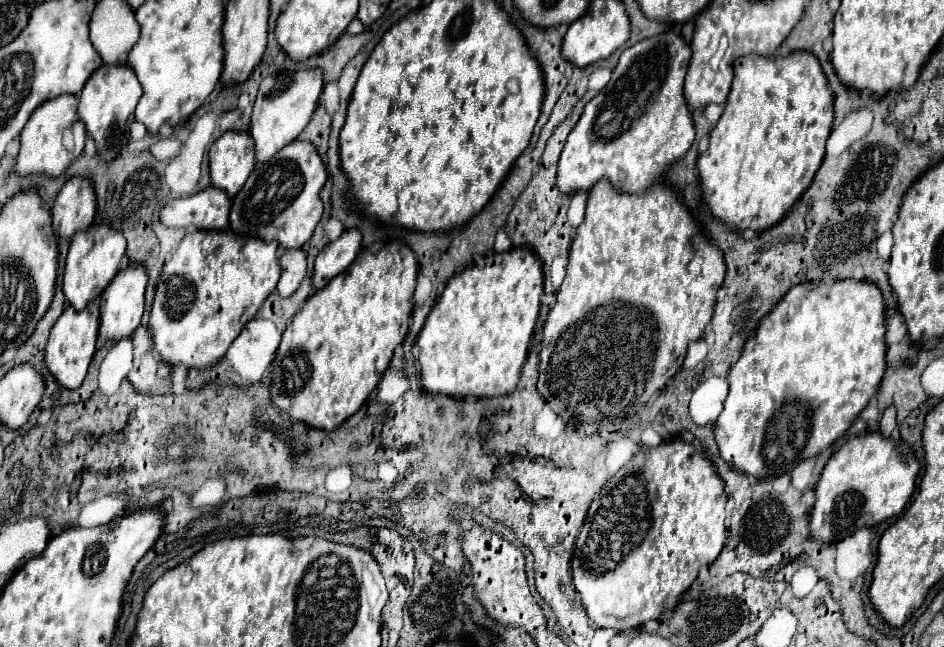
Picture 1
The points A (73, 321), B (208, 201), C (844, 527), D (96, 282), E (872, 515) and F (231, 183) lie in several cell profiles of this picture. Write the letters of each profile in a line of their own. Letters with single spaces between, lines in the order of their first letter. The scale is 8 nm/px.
A
B
C E
D
F

